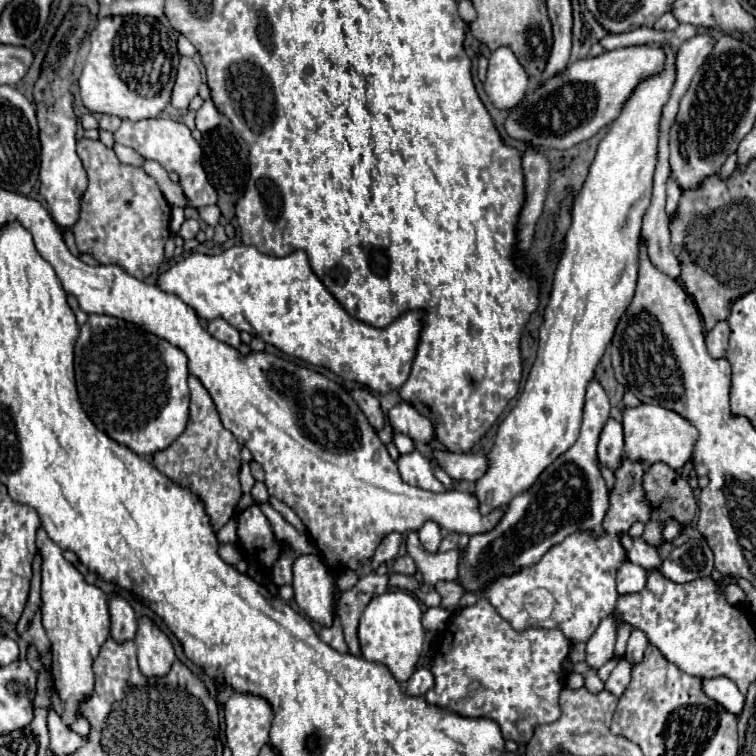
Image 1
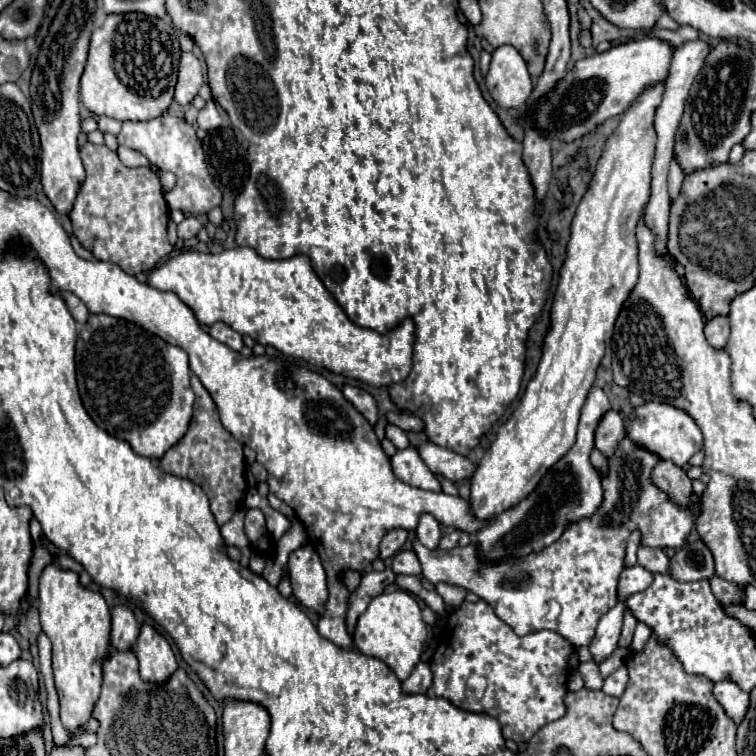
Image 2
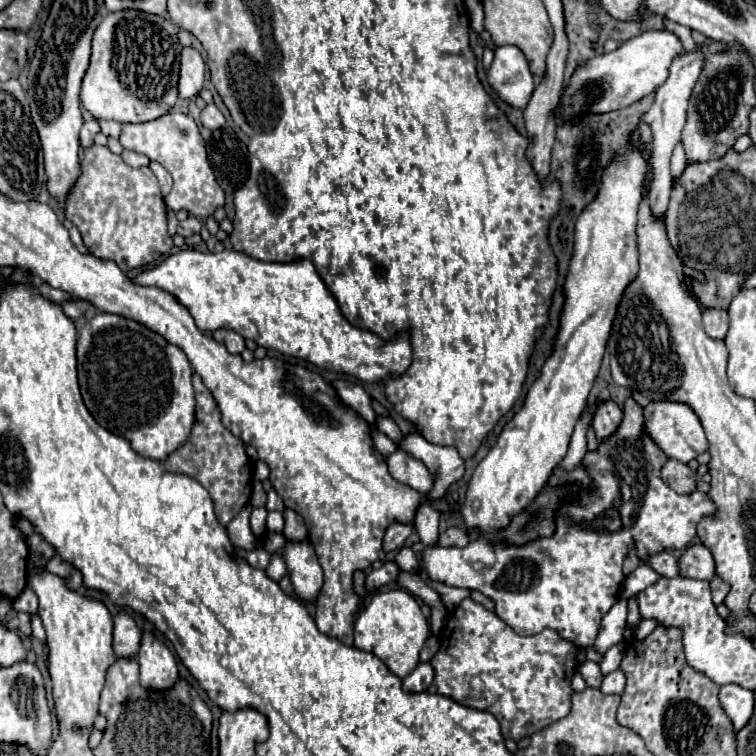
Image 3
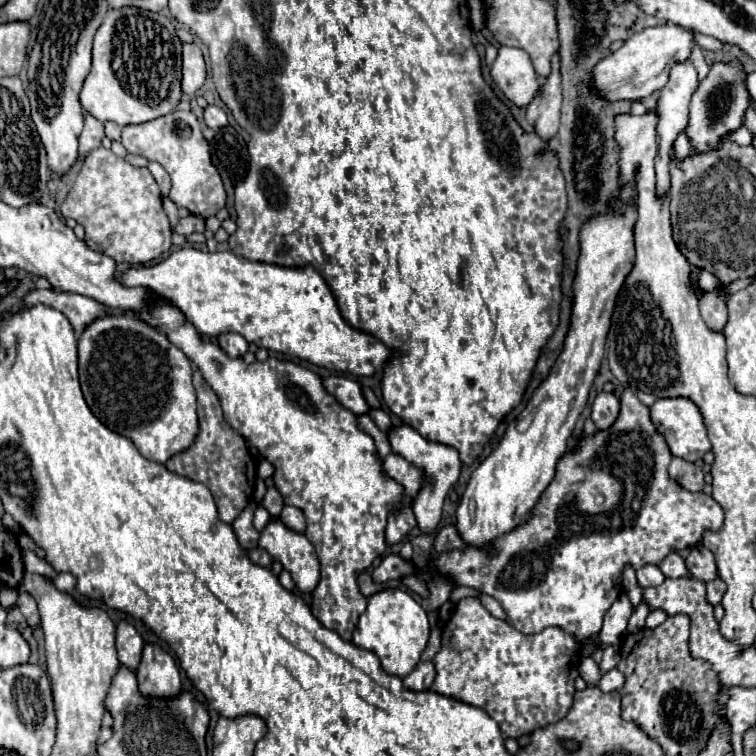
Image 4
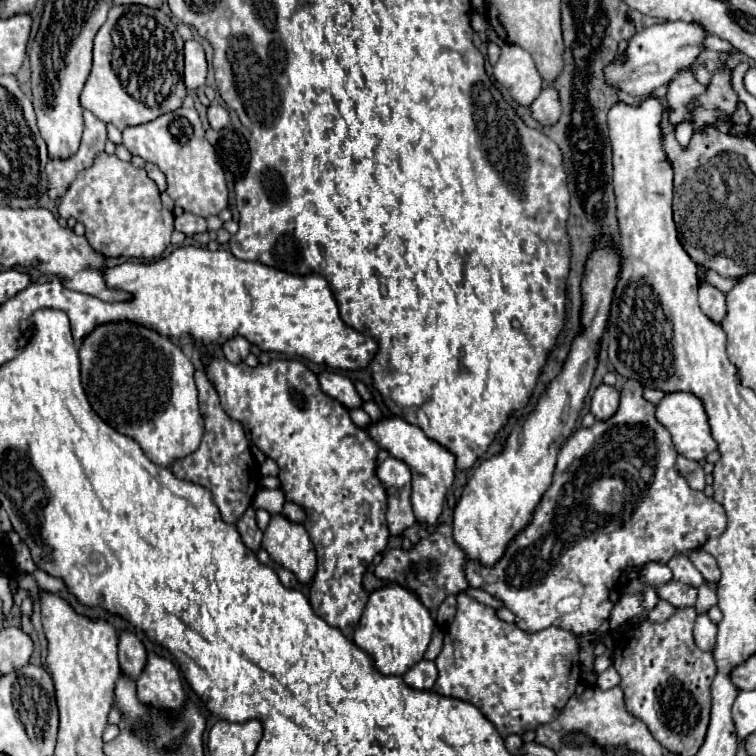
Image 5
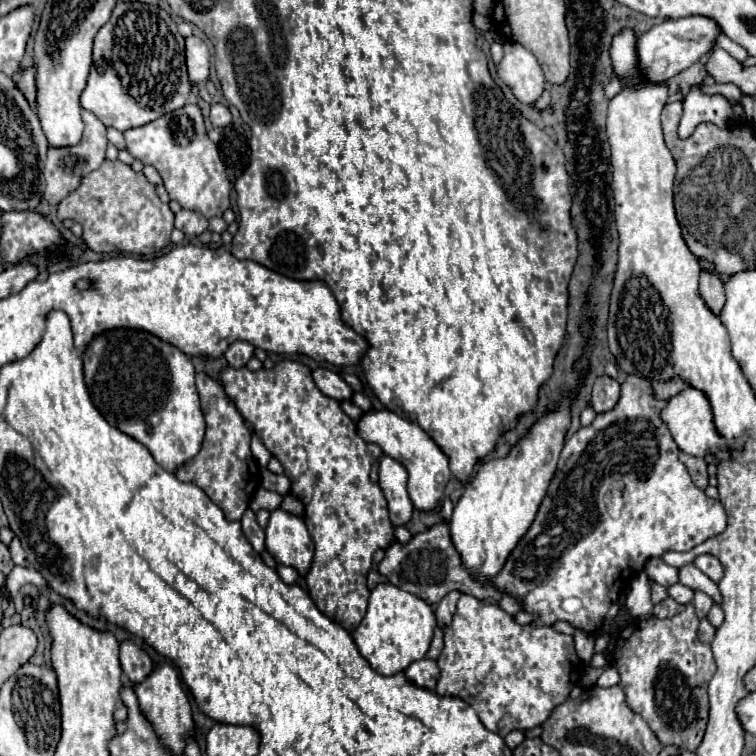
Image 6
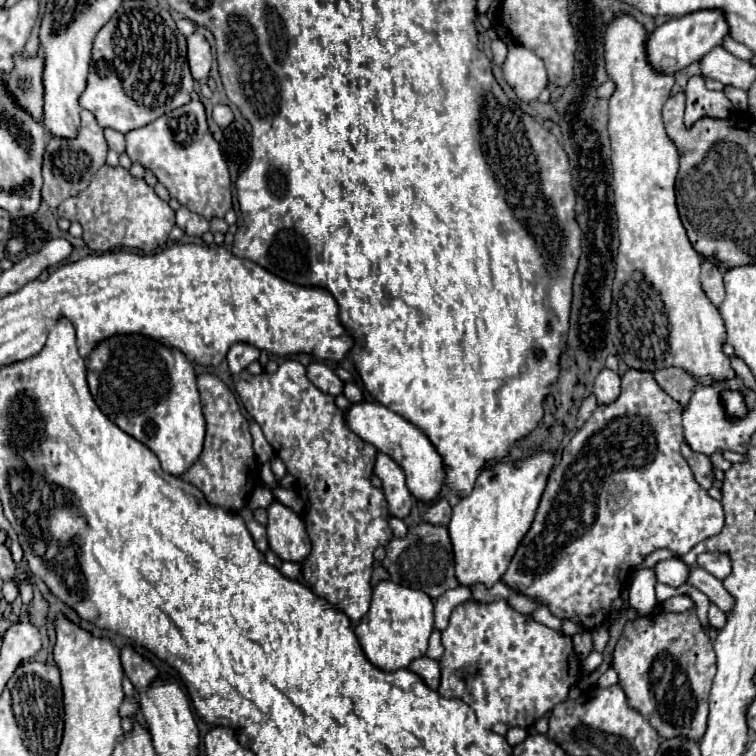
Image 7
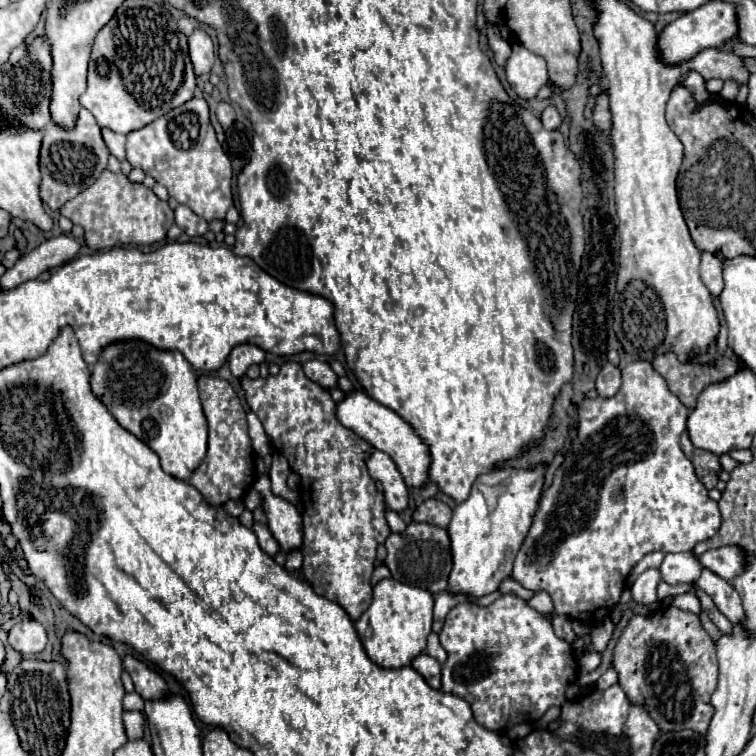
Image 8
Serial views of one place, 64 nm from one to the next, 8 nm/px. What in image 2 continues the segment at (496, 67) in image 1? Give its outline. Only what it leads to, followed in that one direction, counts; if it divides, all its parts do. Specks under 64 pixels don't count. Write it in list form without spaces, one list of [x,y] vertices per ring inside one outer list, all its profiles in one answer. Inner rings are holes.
[[[500,46],[492,52],[486,88],[502,108],[522,108],[532,94],[532,80],[526,62],[512,46]]]

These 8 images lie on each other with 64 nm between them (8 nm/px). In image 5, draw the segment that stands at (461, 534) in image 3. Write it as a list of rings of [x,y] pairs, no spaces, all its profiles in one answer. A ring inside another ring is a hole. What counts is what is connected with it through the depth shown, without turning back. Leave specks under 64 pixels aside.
[[[442,524],[434,530],[434,534],[420,540],[412,550],[402,550],[402,548],[388,550],[382,562],[376,566],[374,576],[380,580],[390,580],[400,586],[412,588],[428,610],[436,610],[446,600],[446,596],[460,594],[468,588],[468,582],[464,578],[464,562],[466,554],[456,544],[452,536],[452,526]]]

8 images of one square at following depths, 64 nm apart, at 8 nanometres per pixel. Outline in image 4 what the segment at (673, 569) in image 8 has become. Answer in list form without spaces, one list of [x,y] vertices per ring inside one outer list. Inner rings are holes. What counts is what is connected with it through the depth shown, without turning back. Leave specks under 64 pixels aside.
[[[648,564],[648,566],[644,566],[644,568],[638,568],[638,570],[636,570],[636,578],[638,578],[640,588],[660,586],[660,584],[664,582],[664,574],[662,574],[660,568],[654,566],[654,564]]]

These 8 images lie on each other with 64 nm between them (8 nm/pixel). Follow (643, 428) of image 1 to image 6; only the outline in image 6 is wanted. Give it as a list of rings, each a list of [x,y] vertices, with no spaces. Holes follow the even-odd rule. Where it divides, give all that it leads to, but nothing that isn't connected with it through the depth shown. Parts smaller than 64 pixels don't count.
[[[686,388],[682,392],[678,392],[676,396],[668,398],[666,400],[666,406],[664,410],[660,412],[660,418],[666,422],[668,430],[672,432],[674,436],[674,442],[678,444],[678,448],[690,456],[698,456],[698,458],[706,458],[708,454],[712,452],[718,452],[722,450],[724,446],[732,444],[736,448],[740,448],[742,442],[738,440],[726,440],[722,436],[718,436],[714,424],[712,424],[712,410],[710,410],[710,404],[708,404],[708,398],[700,392],[700,390],[694,390],[694,388]]]

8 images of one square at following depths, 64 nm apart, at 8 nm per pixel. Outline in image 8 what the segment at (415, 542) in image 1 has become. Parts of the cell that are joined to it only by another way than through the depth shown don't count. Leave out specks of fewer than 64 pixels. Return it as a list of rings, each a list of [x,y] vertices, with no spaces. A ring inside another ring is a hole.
[[[630,362],[624,370],[622,370],[622,388],[618,390],[618,394],[614,398],[586,398],[580,404],[580,424],[578,424],[578,434],[572,440],[570,452],[564,460],[562,466],[554,472],[554,480],[552,484],[544,490],[542,498],[540,498],[540,506],[536,510],[532,528],[516,556],[514,568],[510,578],[520,582],[524,588],[532,590],[532,592],[548,592],[552,602],[554,602],[554,614],[558,616],[568,616],[572,620],[580,620],[588,626],[594,626],[598,622],[602,622],[610,610],[614,608],[614,604],[620,600],[624,582],[628,578],[628,574],[632,572],[632,568],[648,554],[654,550],[662,550],[662,552],[690,552],[698,542],[712,538],[718,528],[720,528],[720,510],[718,504],[708,496],[708,490],[704,488],[704,484],[696,478],[694,474],[694,466],[692,462],[684,456],[682,448],[680,448],[680,434],[686,430],[686,418],[688,418],[688,408],[668,390],[666,382],[662,380],[662,376],[658,376],[654,372],[654,368],[648,362]]]

